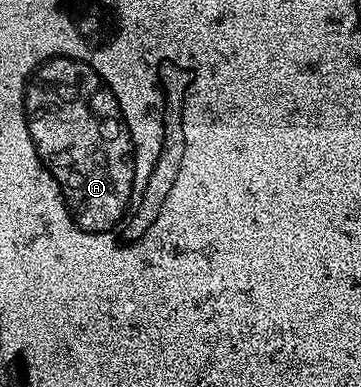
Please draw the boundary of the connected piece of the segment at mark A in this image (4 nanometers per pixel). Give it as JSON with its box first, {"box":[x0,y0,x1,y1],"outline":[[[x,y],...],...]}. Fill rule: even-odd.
{"box":[25,56,137,236],"outline":[[[54,56],[51,67],[53,67],[53,88],[57,93],[43,93],[41,109],[30,107],[25,118],[37,156],[44,162],[45,169],[55,178],[55,182],[59,182],[73,221],[83,231],[93,236],[113,236],[113,232],[117,232],[117,228],[121,228],[121,224],[129,220],[129,212],[133,212],[133,196],[137,196],[137,136],[133,136],[133,124],[129,124],[129,116],[125,116],[125,108],[121,108],[121,96],[117,96],[117,88],[113,88],[113,80],[109,80],[109,72],[101,72],[97,64],[87,66],[82,60],[73,60],[70,56]]]}

